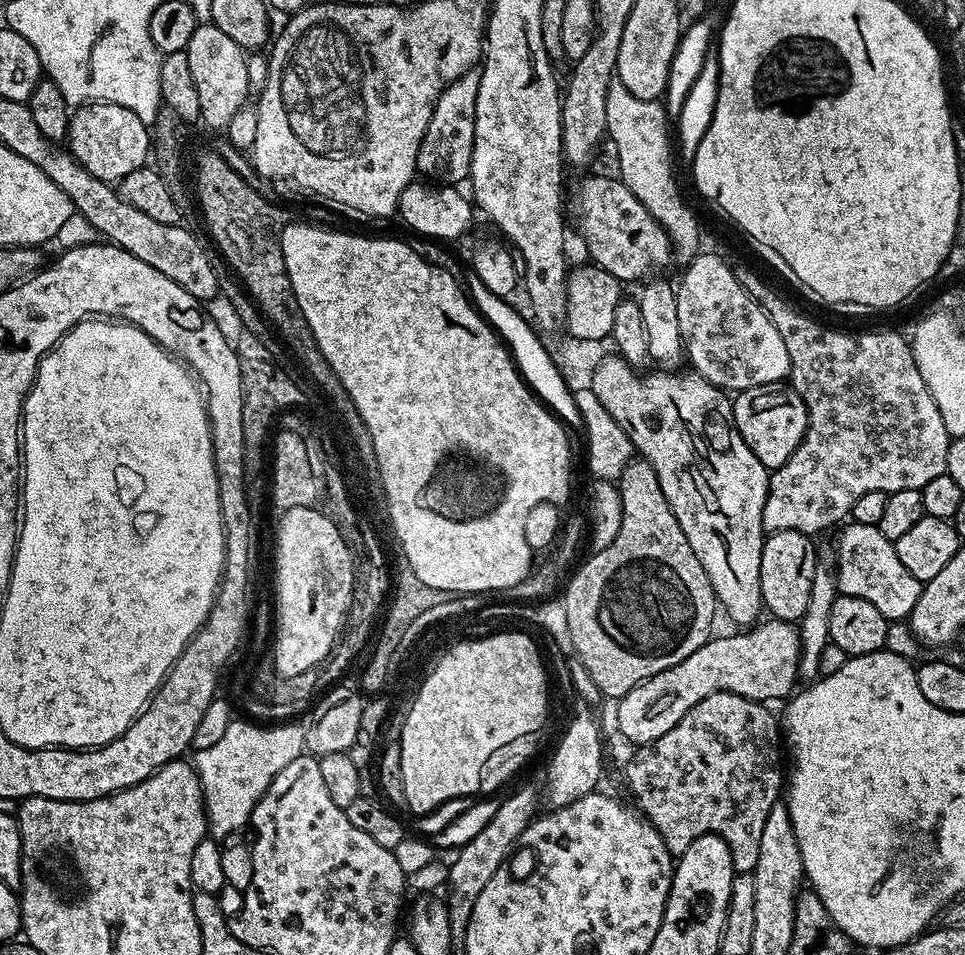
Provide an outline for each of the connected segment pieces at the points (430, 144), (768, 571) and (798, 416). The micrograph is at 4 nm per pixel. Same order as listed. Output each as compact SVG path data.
M479 71L462 74L453 84L447 84L432 108L430 126L416 155L416 170L421 177L437 185L463 185L469 179L474 154L474 118L478 106Z
M778 530L765 535L760 567L760 599L769 617L798 622L806 614L818 559L812 540L809 533L798 530Z
M784 382L754 386L745 392L735 393L732 413L738 434L742 434L742 442L750 446L754 458L769 470L781 468L786 463L790 454L798 450L808 429L808 411L802 398Z

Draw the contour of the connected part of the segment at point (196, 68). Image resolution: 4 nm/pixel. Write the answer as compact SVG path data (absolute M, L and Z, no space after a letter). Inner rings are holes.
M211 22L201 23L194 30L194 38L190 38L186 49L190 62L191 77L198 90L198 101L201 107L201 121L212 128L227 129L230 118L245 107L244 100L250 93L248 83L248 56L245 49L230 38L230 34L222 34L218 26Z

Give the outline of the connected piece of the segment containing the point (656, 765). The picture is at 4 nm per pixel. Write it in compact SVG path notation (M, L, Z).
M712 693L690 709L672 730L657 741L639 745L629 758L624 768L628 788L636 795L635 803L644 819L658 830L673 857L681 856L694 838L712 832L728 844L736 872L753 872L758 866L766 814L781 799L786 784L786 772L780 769L782 728L768 708L738 694Z

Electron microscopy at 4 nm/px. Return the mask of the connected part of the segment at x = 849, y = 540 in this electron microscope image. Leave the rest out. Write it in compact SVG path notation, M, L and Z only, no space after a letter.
M849 523L847 527L839 529L840 541L834 551L837 589L845 596L866 598L889 622L907 621L920 597L922 581L902 566L895 543L887 540L877 525Z

